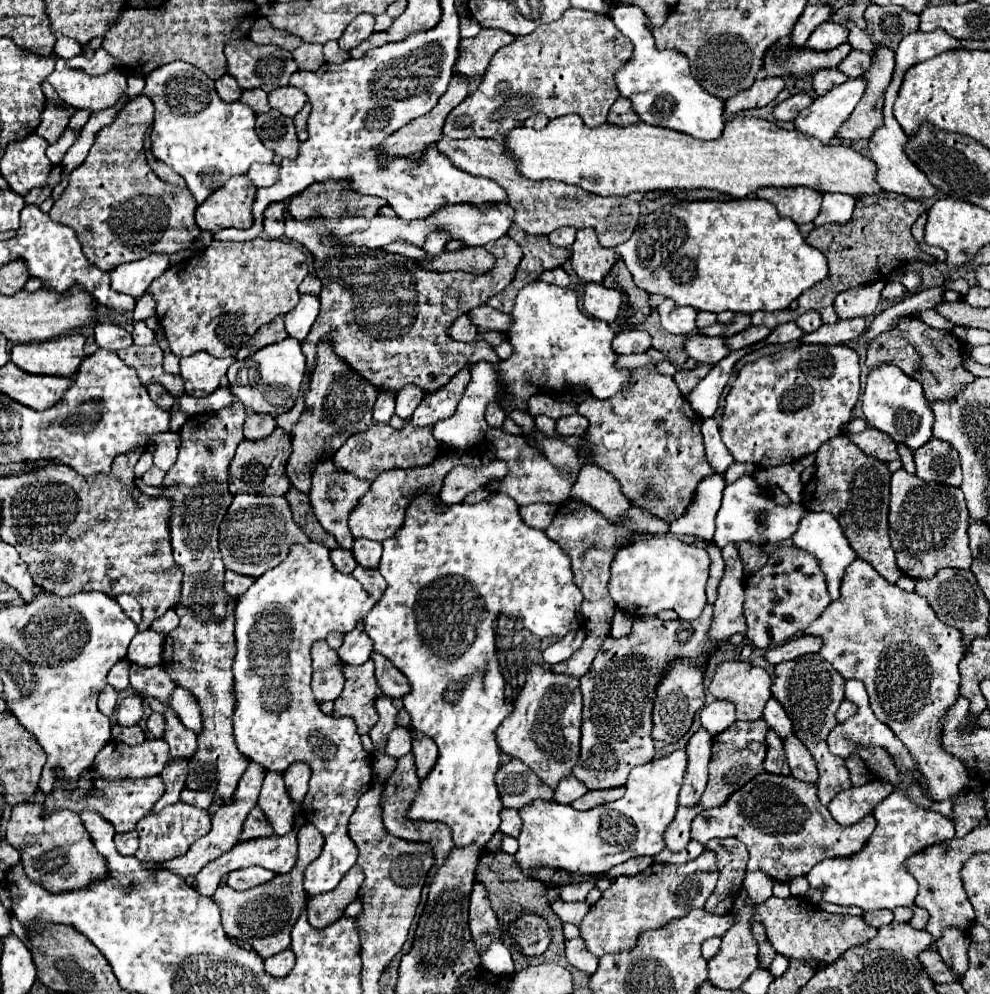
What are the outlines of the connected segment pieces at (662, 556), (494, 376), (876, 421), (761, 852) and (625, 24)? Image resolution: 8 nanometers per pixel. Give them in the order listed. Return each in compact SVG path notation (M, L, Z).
M662 534L662 536L652 536L652 538L644 538L638 540L626 548L622 548L614 562L612 562L612 576L610 576L610 596L616 602L616 606L620 610L626 610L628 614L636 616L636 614L656 614L658 610L676 610L680 620L696 620L706 602L706 582L708 582L708 568L710 568L710 558L708 552L702 546L696 544L686 544L682 540L678 540L672 534Z
M478 362L472 370L470 370L472 378L470 378L470 384L466 386L466 392L456 408L456 414L448 420L442 420L438 424L434 424L432 428L432 434L436 438L436 442L440 444L442 450L448 450L448 452L456 452L456 450L464 450L468 446L474 446L476 442L480 442L488 430L488 426L484 424L484 410L486 410L486 404L488 402L494 402L496 400L496 382L500 378L498 370L488 364L488 362Z
M896 366L870 368L866 390L862 394L862 404L866 422L872 428L886 432L898 444L906 444L908 448L916 450L932 438L934 414L930 410L930 402L924 398L922 386L910 376L904 376L904 372L900 372L900 368Z
M762 772L744 788L736 790L722 806L704 810L692 822L692 840L706 844L710 838L738 838L750 852L748 870L764 870L778 882L806 876L820 860L834 856L852 856L872 834L876 820L864 816L852 826L836 824L816 794L816 784L806 784L794 776Z
M612 6L609 16L616 22L625 36L630 36L634 44L632 58L616 72L616 86L620 96L630 98L634 102L634 110L642 122L652 126L672 128L692 138L714 140L720 136L724 128L724 100L708 94L692 76L688 58L682 52L672 50L656 50L654 36L646 28L646 14L638 6Z

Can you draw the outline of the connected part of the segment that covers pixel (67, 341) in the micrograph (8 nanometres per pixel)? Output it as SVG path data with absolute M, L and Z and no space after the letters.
M62 336L48 342L16 344L10 360L30 374L74 376L84 358L84 336Z

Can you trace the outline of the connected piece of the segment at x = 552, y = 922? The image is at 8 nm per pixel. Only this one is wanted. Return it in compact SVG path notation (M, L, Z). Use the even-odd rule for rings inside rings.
M482 852L480 856L480 862L478 862L478 868L476 868L476 880L484 884L484 888L488 890L488 900L492 904L492 910L496 912L498 920L500 920L500 930L502 930L502 944L508 946L508 950L512 952L512 958L514 958L514 964L518 970L530 966L530 964L542 964L542 962L554 962L554 964L560 964L564 968L568 968L568 960L564 956L564 936L562 936L562 922L560 918L552 912L548 900L546 900L546 886L544 882L540 882L538 878L530 878L530 876L524 876L514 860L514 856L506 854L506 852ZM524 914L538 914L542 916L548 926L550 926L550 934L552 934L552 942L550 946L546 948L546 956L536 956L536 958L528 958L526 954L522 954L520 950L520 944L516 942L514 938L514 924L518 918L522 918Z

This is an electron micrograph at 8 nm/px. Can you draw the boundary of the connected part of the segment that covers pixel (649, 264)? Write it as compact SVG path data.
M692 200L684 204L666 204L660 210L646 214L630 240L616 246L618 256L624 260L638 288L648 294L662 294L678 306L692 306L706 312L746 312L758 310L778 312L790 306L804 290L826 278L826 256L806 244L798 226L780 218L776 206L768 200Z

